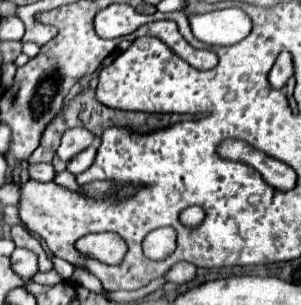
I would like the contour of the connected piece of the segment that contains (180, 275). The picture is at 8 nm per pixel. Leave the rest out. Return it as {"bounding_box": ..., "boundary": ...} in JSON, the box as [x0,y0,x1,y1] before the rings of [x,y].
{"bounding_box":[166,263,196,283],"boundary":[[[176,263],[168,273],[166,273],[166,279],[172,281],[172,283],[188,283],[188,281],[194,281],[196,279],[196,265],[192,263]]]}

